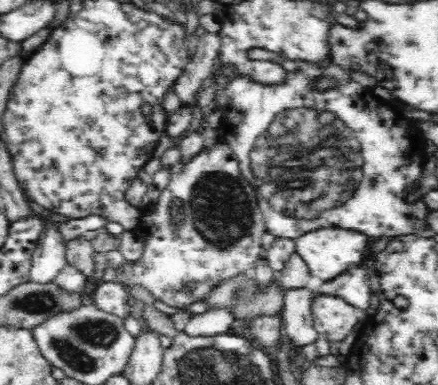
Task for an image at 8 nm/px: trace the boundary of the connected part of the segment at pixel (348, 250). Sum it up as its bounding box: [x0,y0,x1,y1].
[295,228,369,281]

